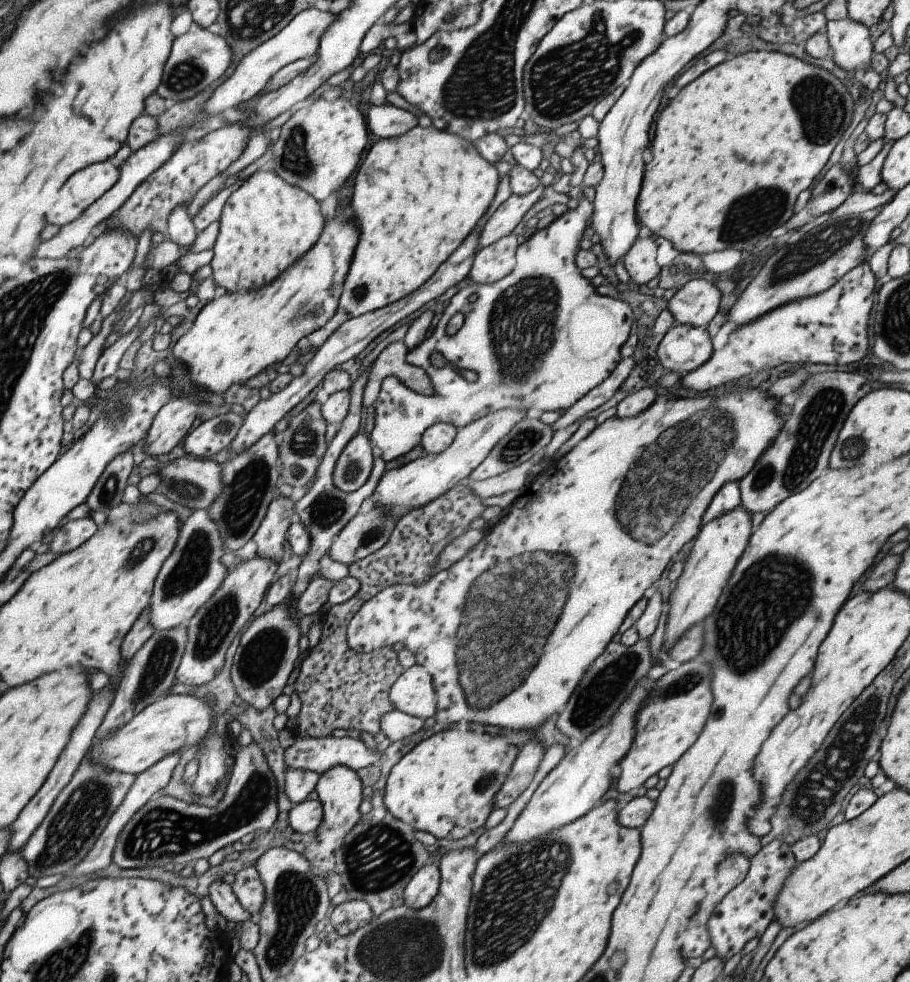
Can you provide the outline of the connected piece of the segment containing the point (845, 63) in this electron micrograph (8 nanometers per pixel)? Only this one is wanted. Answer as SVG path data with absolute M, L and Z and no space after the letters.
M853 18L824 21L823 31L827 36L833 64L847 72L849 77L859 68L867 68L873 52L869 28Z

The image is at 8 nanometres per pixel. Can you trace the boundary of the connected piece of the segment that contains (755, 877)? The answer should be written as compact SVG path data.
M775 839L767 846L762 846L761 850L749 859L745 878L725 894L707 920L707 932L710 945L715 950L714 956L726 962L731 956L741 952L749 940L763 934L773 918L771 904L777 898L781 884L785 882L795 863L790 847Z

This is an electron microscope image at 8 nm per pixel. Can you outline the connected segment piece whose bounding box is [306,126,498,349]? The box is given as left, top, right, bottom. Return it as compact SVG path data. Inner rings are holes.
M411 128L403 136L377 140L369 148L365 160L357 168L348 211L359 226L357 248L351 256L338 305L333 316L306 337L308 344L318 349L346 320L387 306L415 292L432 277L437 267L461 244L473 230L479 218L491 204L498 183L493 163L481 158L469 140L435 128Z

